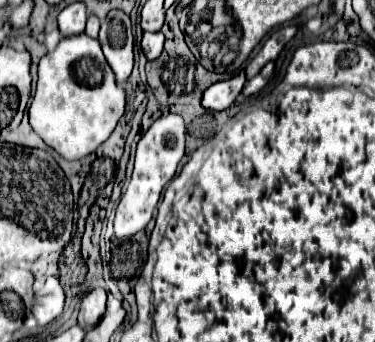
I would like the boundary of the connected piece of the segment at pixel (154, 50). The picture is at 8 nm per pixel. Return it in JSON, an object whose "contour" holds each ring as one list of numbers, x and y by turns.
{"contour":[[144,32,142,36,142,50,148,60,156,60,160,56,164,44,164,34,162,32]]}

